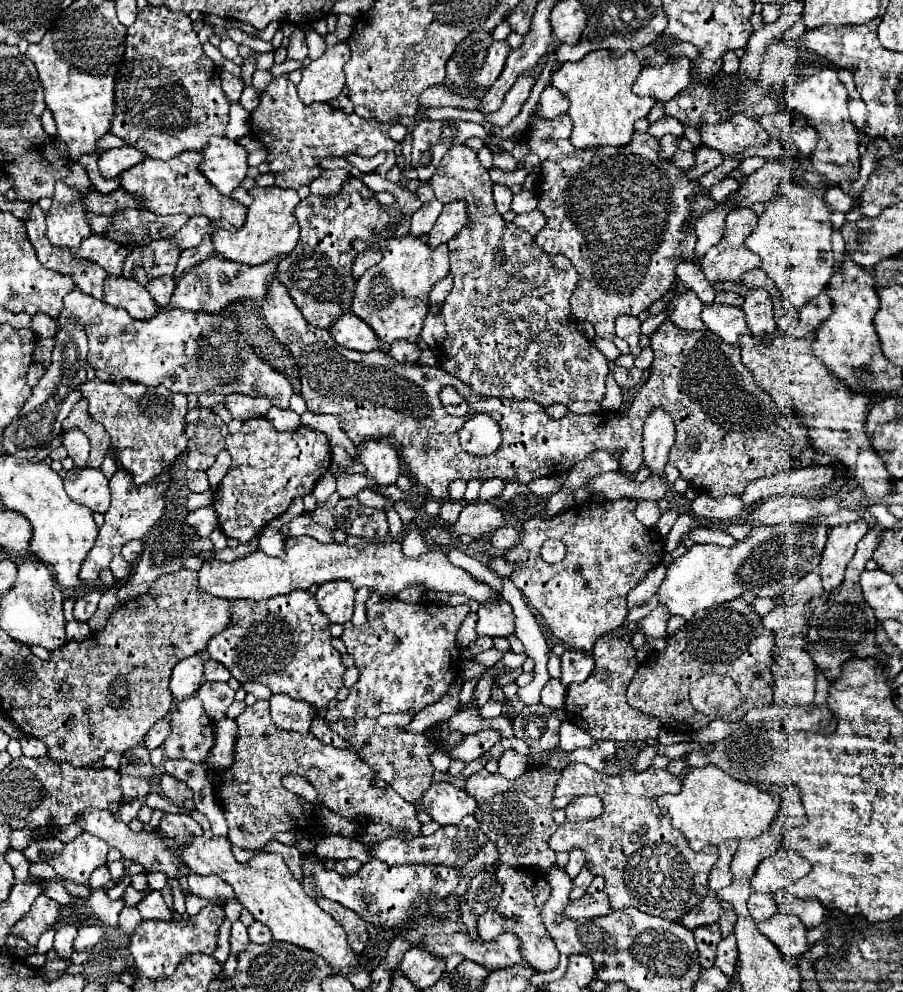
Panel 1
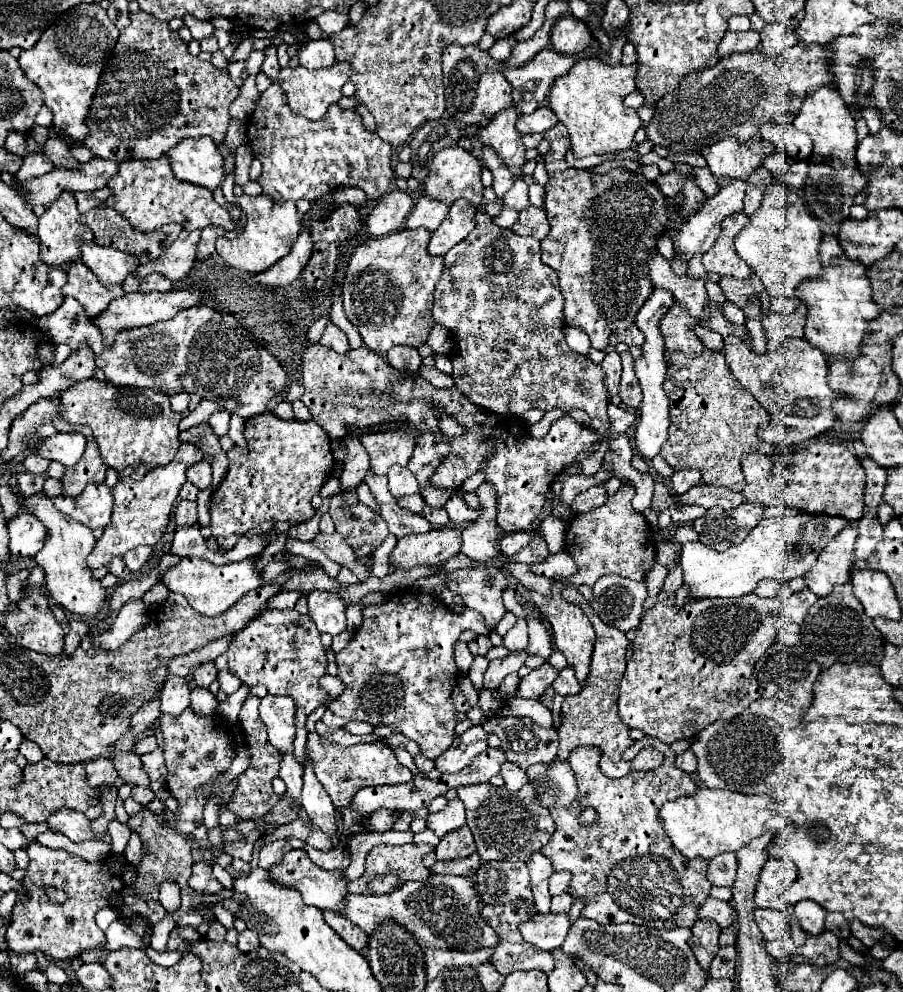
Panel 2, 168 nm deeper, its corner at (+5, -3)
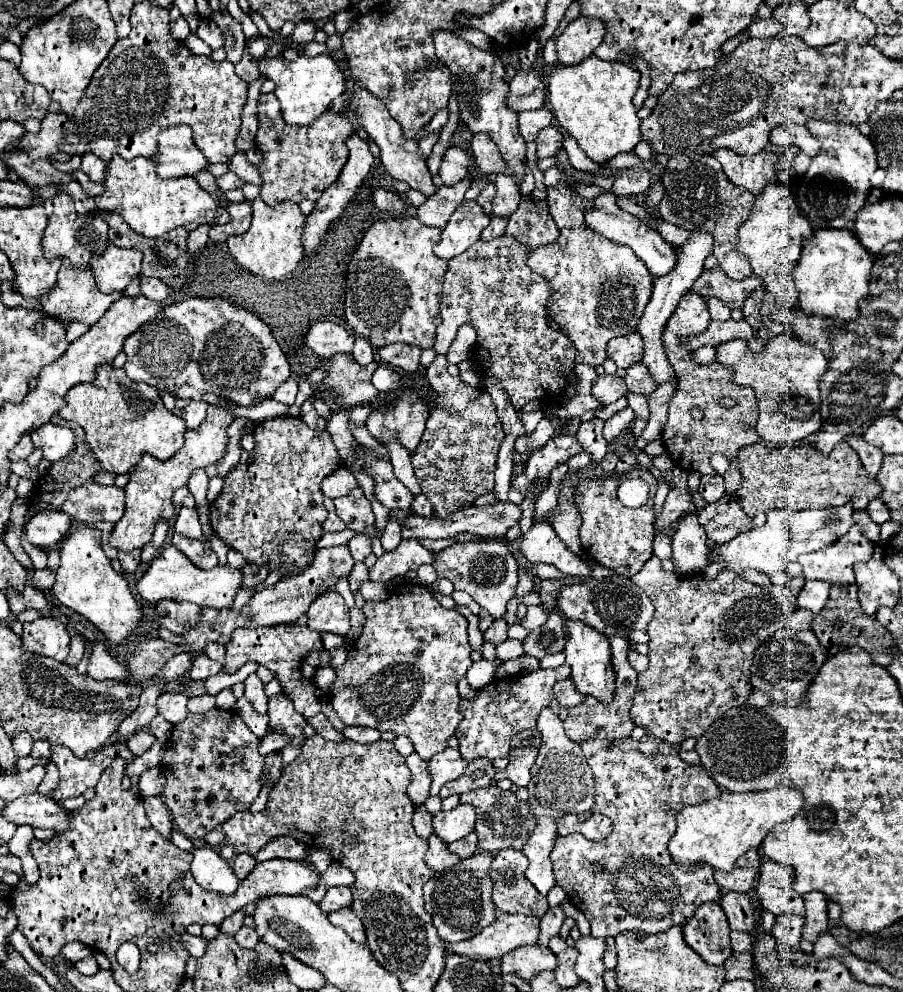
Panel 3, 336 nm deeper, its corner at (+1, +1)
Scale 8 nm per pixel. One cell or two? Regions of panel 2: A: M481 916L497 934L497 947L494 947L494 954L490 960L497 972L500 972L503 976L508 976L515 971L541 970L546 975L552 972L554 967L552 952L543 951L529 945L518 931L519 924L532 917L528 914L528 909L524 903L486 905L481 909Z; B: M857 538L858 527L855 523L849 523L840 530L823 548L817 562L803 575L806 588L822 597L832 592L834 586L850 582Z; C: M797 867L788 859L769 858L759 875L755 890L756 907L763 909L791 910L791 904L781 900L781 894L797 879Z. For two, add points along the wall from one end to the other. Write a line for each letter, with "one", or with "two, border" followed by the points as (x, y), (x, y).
A: one
B: one
C: one

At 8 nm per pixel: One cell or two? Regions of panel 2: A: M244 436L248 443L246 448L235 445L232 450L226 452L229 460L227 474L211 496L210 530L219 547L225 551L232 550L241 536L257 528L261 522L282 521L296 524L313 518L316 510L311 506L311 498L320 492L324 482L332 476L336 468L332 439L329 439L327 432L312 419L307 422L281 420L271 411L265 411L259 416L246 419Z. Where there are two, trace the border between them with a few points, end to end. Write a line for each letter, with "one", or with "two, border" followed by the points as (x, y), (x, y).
A: one

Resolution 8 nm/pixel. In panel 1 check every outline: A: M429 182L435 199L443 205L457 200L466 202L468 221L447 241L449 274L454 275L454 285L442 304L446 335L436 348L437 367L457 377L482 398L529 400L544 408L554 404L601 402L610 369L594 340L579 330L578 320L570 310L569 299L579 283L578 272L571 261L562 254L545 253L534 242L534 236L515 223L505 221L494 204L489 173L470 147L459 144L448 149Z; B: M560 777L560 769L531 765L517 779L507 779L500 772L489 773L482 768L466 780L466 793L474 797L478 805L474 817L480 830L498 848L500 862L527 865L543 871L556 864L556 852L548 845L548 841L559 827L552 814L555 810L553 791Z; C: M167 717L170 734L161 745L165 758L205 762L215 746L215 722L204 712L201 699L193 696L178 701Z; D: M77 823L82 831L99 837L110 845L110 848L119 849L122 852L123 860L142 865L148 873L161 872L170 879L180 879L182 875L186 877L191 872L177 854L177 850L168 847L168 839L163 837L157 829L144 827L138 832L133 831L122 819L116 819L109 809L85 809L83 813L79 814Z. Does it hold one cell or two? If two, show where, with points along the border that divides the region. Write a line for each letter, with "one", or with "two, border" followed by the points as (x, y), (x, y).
A: one
B: one
C: one
D: one

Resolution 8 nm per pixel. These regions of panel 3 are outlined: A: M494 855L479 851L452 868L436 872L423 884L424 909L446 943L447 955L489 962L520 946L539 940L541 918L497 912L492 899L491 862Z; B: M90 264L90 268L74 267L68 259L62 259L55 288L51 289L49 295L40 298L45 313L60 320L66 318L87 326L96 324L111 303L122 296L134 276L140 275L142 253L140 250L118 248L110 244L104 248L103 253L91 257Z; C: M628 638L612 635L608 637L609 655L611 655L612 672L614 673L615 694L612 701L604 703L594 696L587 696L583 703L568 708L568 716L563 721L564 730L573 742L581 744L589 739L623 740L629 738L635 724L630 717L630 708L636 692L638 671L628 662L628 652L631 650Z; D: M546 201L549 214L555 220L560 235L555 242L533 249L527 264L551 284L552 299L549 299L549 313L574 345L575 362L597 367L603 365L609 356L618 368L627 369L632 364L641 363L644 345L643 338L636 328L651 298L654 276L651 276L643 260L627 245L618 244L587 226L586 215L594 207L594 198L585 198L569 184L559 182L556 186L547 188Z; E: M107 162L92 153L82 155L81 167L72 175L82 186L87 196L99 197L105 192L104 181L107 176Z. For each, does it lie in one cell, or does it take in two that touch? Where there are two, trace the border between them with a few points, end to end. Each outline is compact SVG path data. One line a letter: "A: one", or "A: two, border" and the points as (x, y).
A: two, border (497, 913), (492, 923), (486, 925), (474, 935), (461, 941), (446, 943)
B: two, border (90, 268), (89, 270), (97, 286), (103, 292), (118, 290), (121, 293)
C: one
D: two, border (636, 331), (630, 331), (624, 335), (613, 337), (607, 343), (608, 355)
E: two, border (80, 168), (93, 181), (103, 183)

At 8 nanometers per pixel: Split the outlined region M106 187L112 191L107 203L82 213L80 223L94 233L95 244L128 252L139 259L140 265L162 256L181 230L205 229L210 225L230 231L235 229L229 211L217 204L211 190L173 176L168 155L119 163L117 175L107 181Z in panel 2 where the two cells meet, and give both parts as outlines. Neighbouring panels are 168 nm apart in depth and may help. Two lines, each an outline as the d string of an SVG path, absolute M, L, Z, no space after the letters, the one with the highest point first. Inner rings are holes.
M168 155L153 160L131 159L119 163L117 175L107 181L106 187L112 195L105 206L119 211L138 232L153 232L171 223L189 231L205 229L210 225L230 231L235 229L236 224L231 220L229 211L217 204L211 190L179 181L173 176Z
M105 205L93 208L87 211L87 213L82 213L80 215L80 223L86 224L94 233L95 244L110 246L115 248L115 250L120 250L120 252L128 252L128 254L139 259L140 265L147 264L150 260L156 260L159 256L162 256L169 249L169 246L173 244L173 241L179 237L182 230L181 226L171 223L153 232L138 232L125 217L119 214L119 211L115 211L113 208L106 207Z

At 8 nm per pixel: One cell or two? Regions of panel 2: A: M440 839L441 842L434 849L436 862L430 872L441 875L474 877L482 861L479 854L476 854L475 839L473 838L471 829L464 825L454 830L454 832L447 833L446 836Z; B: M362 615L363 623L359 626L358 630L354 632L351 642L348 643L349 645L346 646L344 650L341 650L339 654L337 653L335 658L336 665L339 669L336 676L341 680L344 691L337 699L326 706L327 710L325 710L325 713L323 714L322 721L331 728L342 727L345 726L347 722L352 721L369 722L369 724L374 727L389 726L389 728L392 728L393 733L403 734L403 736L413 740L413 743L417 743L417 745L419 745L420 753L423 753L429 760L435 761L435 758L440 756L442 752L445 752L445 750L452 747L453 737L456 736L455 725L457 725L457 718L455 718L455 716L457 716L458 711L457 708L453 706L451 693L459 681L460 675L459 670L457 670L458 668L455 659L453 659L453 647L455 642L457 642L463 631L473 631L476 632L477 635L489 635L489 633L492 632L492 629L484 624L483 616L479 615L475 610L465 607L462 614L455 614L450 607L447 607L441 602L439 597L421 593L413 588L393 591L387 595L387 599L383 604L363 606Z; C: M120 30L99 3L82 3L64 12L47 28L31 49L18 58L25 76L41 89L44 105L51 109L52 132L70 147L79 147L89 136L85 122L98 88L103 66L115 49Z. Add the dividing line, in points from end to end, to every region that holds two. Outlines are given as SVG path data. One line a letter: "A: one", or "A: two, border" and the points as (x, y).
A: two, border (475, 853), (454, 859), (436, 860)
B: one
C: one

